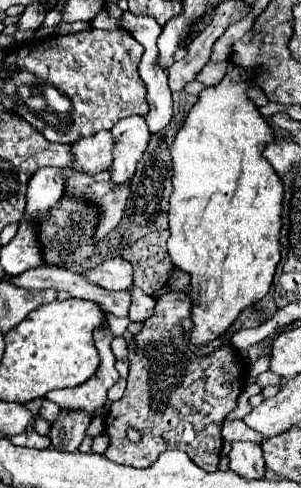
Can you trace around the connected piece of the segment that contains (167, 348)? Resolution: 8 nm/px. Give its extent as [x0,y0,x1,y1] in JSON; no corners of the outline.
[103,292,247,472]

